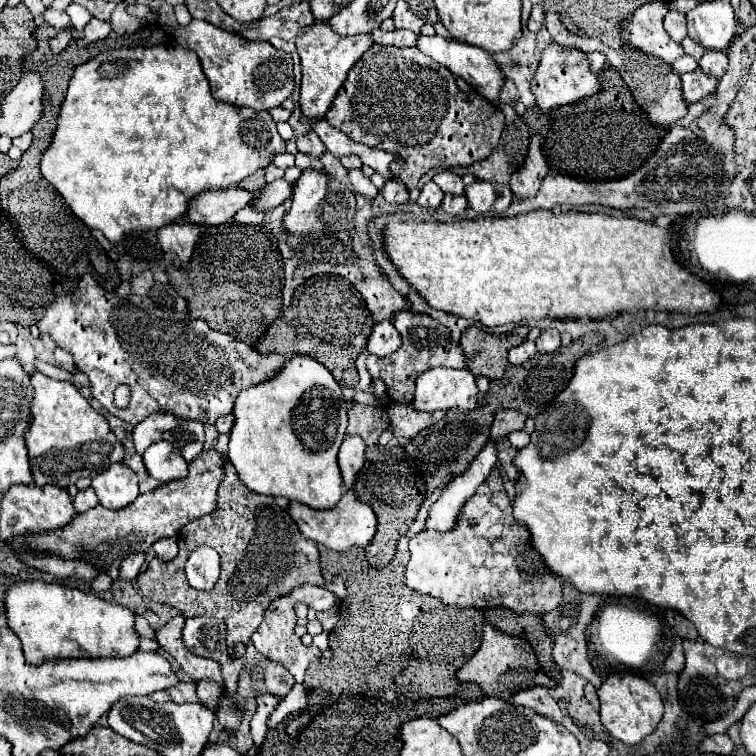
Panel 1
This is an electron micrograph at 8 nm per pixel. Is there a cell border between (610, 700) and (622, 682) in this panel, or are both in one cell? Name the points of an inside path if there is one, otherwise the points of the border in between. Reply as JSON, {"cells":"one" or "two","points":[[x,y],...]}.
{"cells":"one","points":[[621,694]]}

